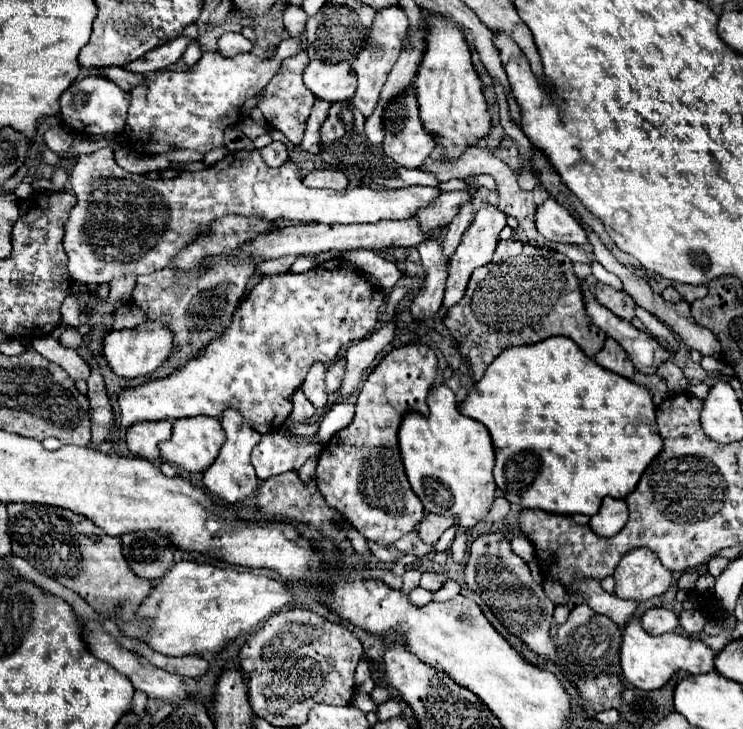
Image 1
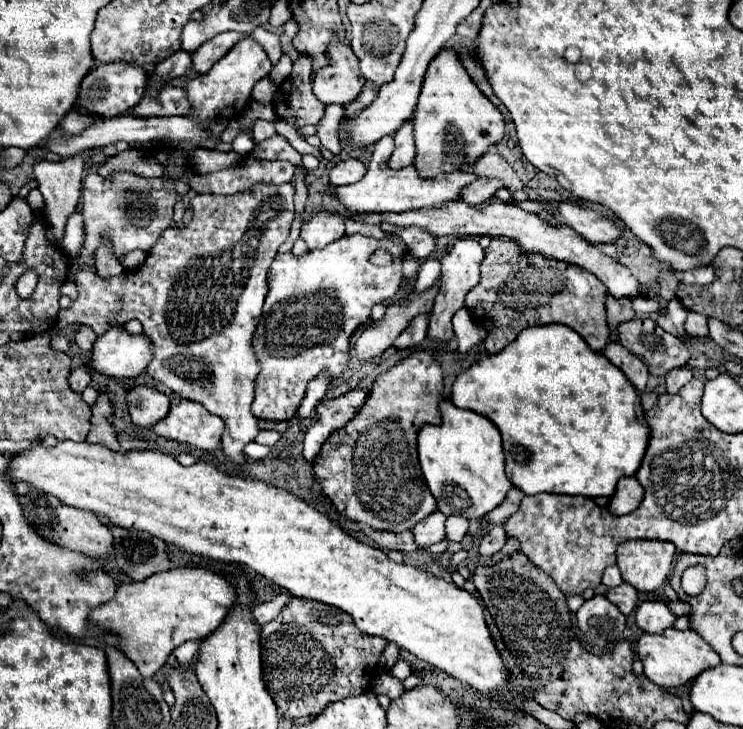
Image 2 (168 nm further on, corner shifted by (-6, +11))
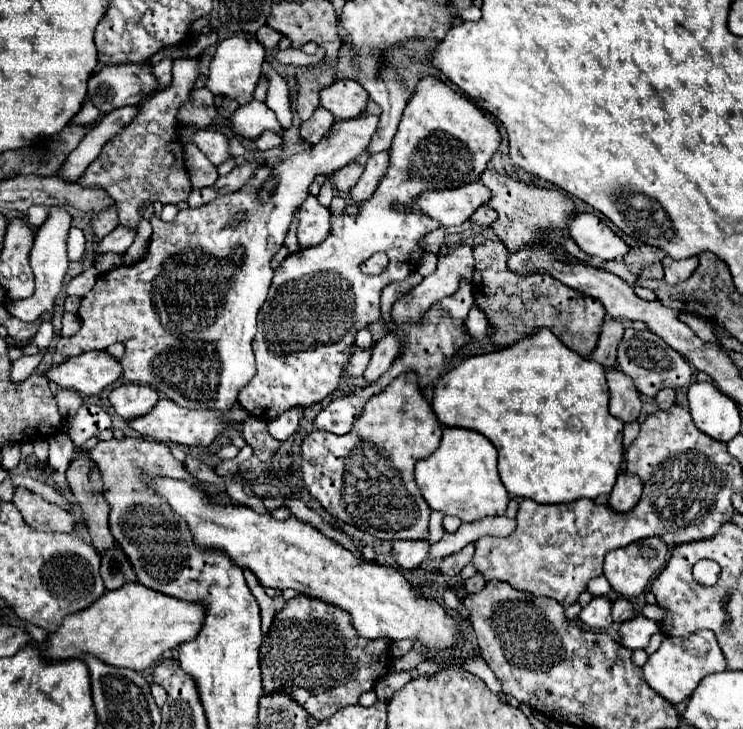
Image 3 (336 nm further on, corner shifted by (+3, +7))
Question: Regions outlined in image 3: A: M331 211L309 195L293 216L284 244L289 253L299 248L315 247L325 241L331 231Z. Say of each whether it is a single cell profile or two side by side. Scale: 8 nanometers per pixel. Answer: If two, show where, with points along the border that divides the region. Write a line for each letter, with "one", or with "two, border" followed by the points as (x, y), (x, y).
A: two, border (298, 212), (295, 236), (300, 247)

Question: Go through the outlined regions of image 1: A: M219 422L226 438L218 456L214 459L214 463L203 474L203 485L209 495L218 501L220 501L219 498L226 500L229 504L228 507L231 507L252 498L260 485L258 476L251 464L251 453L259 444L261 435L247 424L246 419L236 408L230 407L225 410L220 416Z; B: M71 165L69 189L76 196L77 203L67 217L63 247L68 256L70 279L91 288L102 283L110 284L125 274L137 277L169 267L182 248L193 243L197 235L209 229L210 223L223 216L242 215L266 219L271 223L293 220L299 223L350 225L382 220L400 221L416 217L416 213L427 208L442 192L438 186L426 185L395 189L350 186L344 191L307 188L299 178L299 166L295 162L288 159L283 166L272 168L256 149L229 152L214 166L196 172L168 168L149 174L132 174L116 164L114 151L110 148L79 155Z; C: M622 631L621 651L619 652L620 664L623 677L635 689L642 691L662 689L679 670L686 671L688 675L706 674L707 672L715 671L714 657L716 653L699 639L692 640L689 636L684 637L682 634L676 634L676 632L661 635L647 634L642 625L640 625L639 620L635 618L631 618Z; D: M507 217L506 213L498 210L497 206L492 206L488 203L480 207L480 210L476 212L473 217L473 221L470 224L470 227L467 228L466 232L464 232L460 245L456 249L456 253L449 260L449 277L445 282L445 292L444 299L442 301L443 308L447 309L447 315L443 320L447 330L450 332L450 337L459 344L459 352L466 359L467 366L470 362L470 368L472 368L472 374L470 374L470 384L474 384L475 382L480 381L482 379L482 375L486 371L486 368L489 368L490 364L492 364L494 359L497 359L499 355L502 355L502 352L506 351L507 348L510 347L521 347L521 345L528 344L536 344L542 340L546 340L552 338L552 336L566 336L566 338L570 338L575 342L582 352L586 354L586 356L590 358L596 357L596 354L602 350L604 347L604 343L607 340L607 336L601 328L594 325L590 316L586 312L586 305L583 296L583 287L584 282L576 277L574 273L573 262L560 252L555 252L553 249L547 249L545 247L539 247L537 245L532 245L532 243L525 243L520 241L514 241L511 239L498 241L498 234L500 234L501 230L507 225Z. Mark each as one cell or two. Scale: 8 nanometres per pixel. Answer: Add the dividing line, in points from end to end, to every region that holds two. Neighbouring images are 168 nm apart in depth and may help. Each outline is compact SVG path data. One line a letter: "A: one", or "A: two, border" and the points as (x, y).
A: one
B: one
C: one
D: two, border (498, 241), (491, 260), (478, 267), (470, 275), (463, 295), (447, 309)

